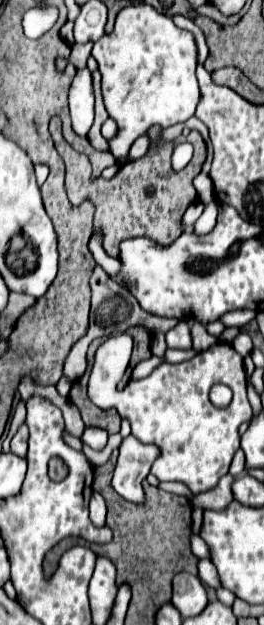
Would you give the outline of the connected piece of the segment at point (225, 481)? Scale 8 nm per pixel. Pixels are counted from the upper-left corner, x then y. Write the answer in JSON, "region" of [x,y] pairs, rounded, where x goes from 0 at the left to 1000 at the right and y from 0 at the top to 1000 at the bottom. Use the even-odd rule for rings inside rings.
{"region":[[[864,757],[848,760],[818,779],[750,789],[727,795],[727,808],[735,811],[765,811],[765,814],[848,814],[879,795],[871,795],[871,770],[886,770],[886,763]]]}

